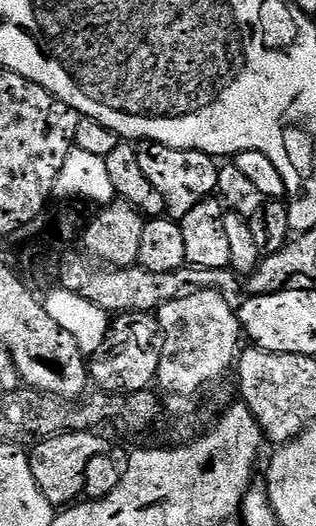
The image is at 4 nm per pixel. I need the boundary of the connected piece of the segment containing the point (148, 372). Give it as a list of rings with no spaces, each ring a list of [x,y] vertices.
[[[154,314],[115,315],[110,320],[107,336],[97,353],[98,358],[89,367],[89,375],[94,386],[113,395],[128,395],[148,390],[156,382],[159,374],[163,341],[163,330]]]

